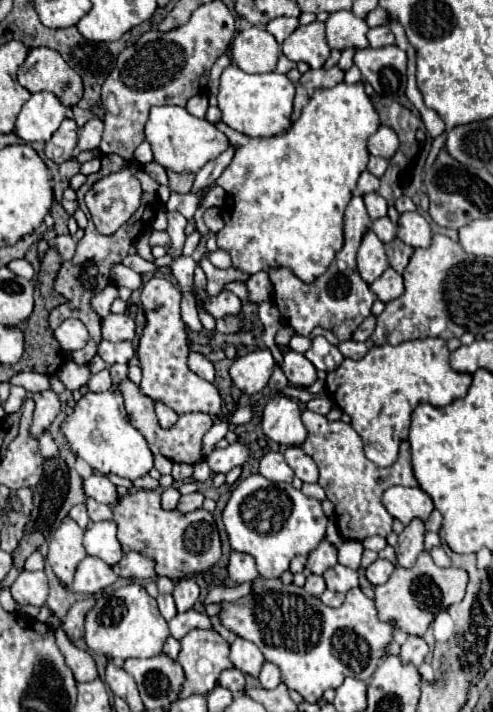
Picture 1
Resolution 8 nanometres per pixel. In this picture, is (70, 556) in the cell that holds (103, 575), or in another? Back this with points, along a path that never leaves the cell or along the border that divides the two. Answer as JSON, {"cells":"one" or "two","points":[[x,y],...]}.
{"cells":"two","points":[[70,588],[78,563],[80,563],[80,561],[82,561],[82,559],[85,559],[87,556]]}

